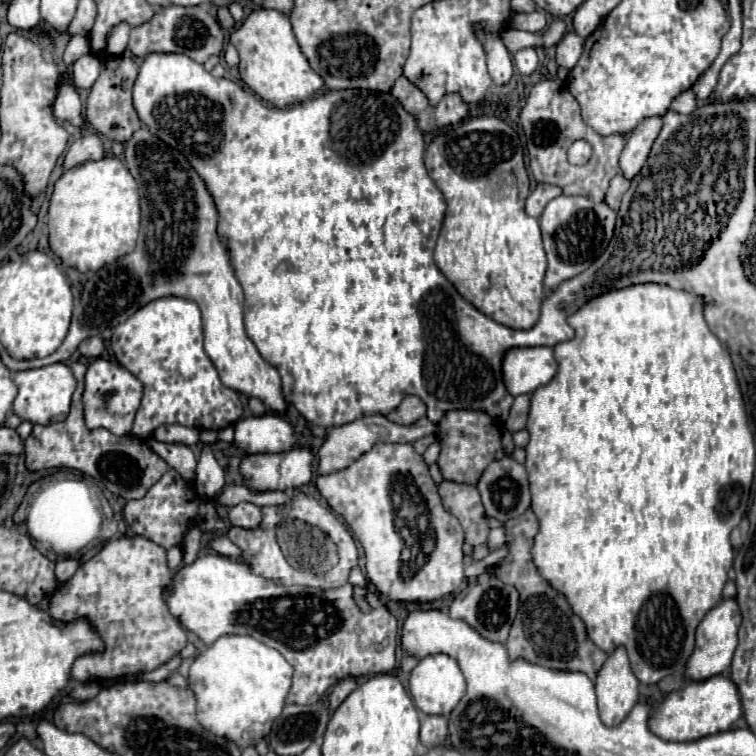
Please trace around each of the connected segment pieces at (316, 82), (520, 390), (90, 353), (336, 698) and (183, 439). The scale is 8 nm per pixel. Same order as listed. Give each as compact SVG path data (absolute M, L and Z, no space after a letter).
M259 8L251 12L241 28L231 34L231 44L237 48L241 58L241 80L265 102L271 102L277 108L305 102L325 86L325 80L315 70L311 70L309 60L301 52L289 18L277 10Z
M521 348L521 352L509 352L505 356L505 386L509 388L511 396L521 396L521 394L531 394L539 386L549 384L557 372L557 362L553 356L553 348Z
M91 336L91 338L87 338L87 340L83 340L79 344L79 352L85 358L97 358L97 356L101 356L103 348L105 346L103 346L103 338L101 336Z
M345 678L345 680L337 682L337 684L331 688L331 692L329 692L329 708L331 708L331 712L333 712L357 686L359 686L359 684L357 684L355 678Z
M173 424L173 426L159 426L151 434L151 438L159 440L159 442L177 442L177 444L192 446L198 443L199 435L200 432L196 428Z

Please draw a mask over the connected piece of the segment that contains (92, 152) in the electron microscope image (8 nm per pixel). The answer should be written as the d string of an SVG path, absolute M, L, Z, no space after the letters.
M87 134L87 136L81 136L77 142L73 142L73 146L67 150L63 168L69 170L87 160L101 160L103 156L105 156L105 150L99 134Z

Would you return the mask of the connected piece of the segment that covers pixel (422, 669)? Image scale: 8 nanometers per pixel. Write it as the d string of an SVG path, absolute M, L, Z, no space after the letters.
M437 654L437 656L423 658L415 666L415 670L411 672L411 678L409 678L409 692L413 696L415 706L421 712L449 716L455 710L455 706L459 704L459 700L465 696L467 684L465 684L465 678L463 678L457 662L445 654Z

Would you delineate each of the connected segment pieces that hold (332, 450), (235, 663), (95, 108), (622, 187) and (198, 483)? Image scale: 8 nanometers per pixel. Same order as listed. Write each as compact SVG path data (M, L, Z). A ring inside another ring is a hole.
M365 416L365 420L355 420L353 424L345 424L329 432L327 440L317 452L317 474L325 476L347 468L349 464L353 464L353 460L357 460L357 456L361 456L361 452L367 452L377 442L415 442L427 434L437 434L437 432L439 432L439 424L431 422L427 416L423 416L421 420L409 426L393 424L385 416Z
M225 634L217 638L211 646L207 646L191 664L189 668L189 688L193 688L197 696L197 720L215 736L225 736L233 740L239 748L247 748L257 740L265 738L271 732L273 720L281 714L285 696L291 688L291 664L275 650L265 646L263 642L255 640L253 636L239 636L239 634Z
M121 54L121 56L109 56L107 60L103 60L103 68L101 74L97 78L97 82L93 84L89 98L87 98L87 106L85 106L85 118L87 122L105 138L113 140L113 142L127 142L131 138L131 134L141 128L141 120L139 114L133 108L131 102L131 88L133 82L137 78L137 62L133 60L131 54Z
M617 174L617 176L611 180L611 184L609 184L605 202L607 202L613 210L619 210L621 198L623 198L623 194L625 194L627 190L629 190L629 180L625 180L621 174Z
M205 444L201 450L201 458L197 462L197 470L195 470L195 488L201 496L213 498L223 490L223 484L225 484L223 468L215 460L211 446Z

